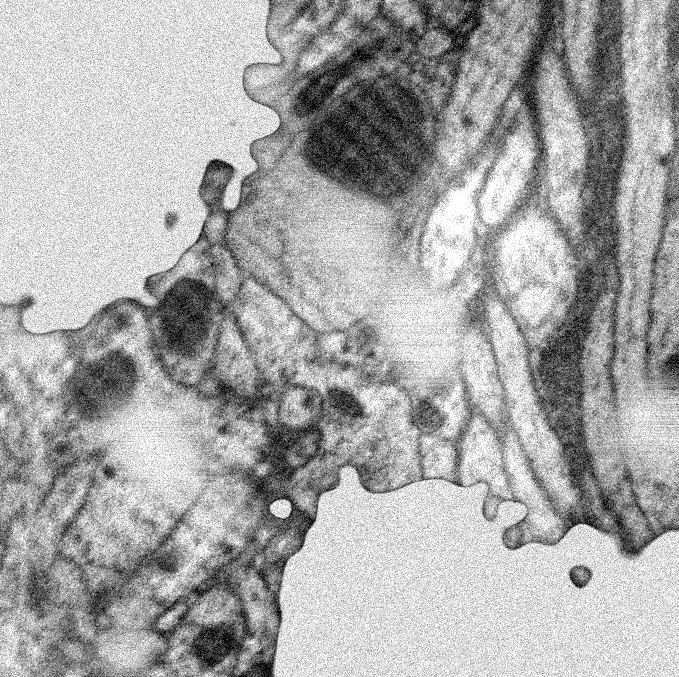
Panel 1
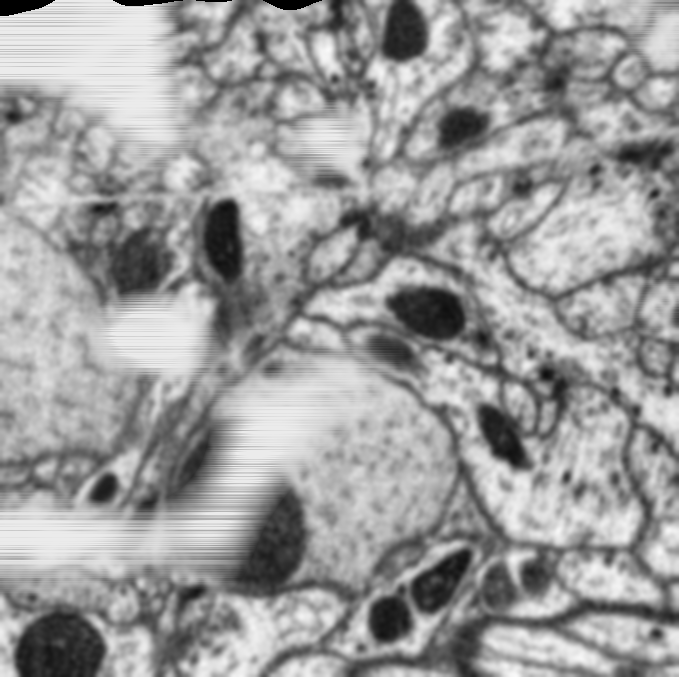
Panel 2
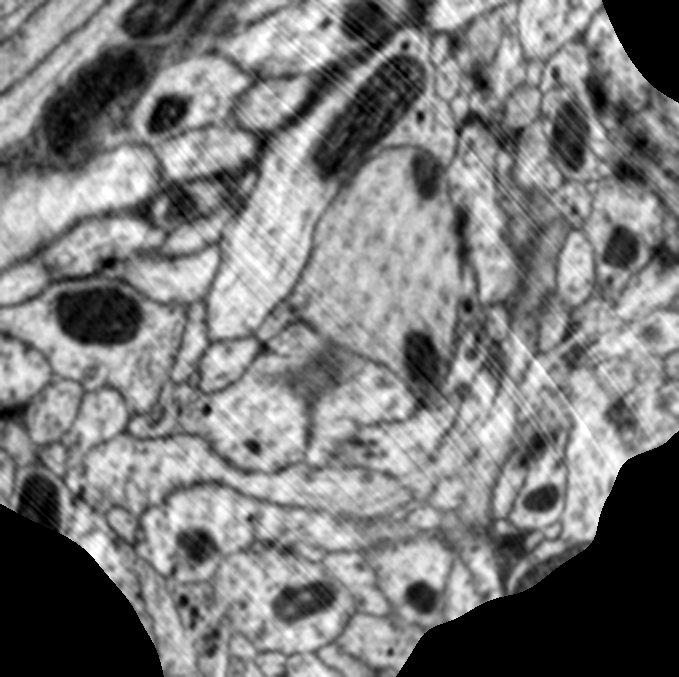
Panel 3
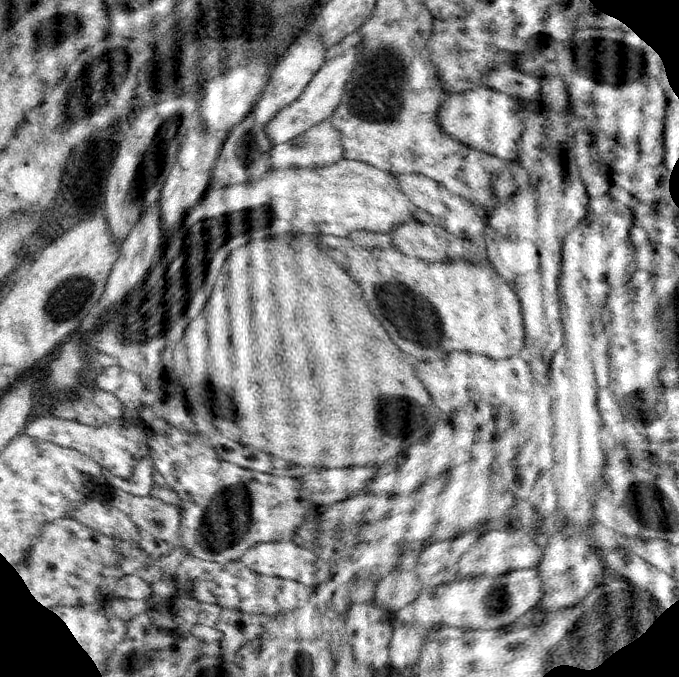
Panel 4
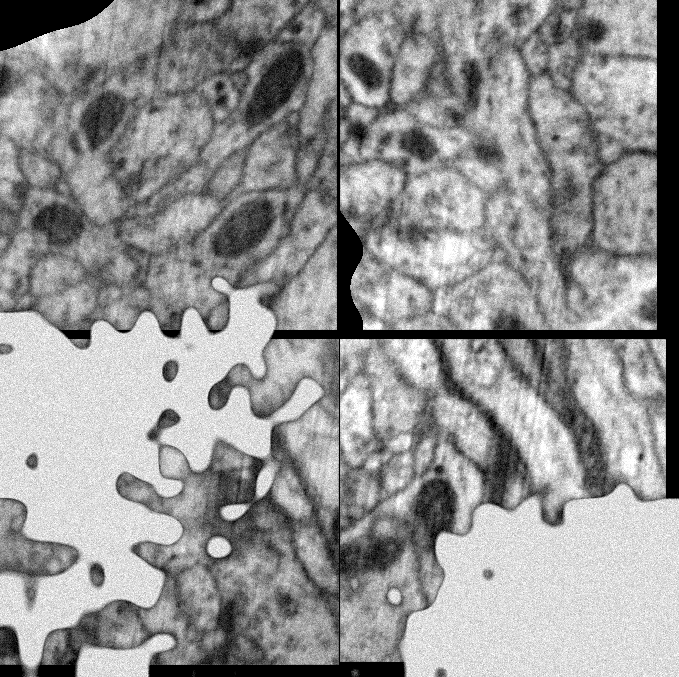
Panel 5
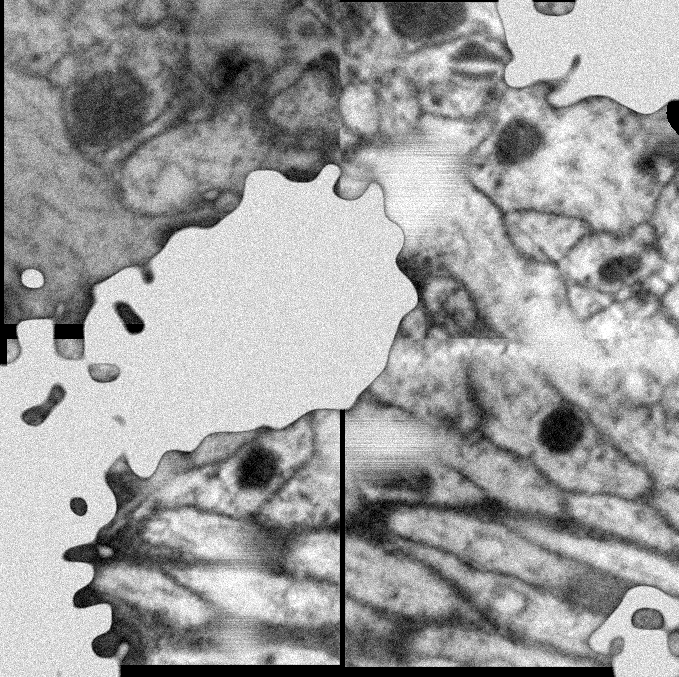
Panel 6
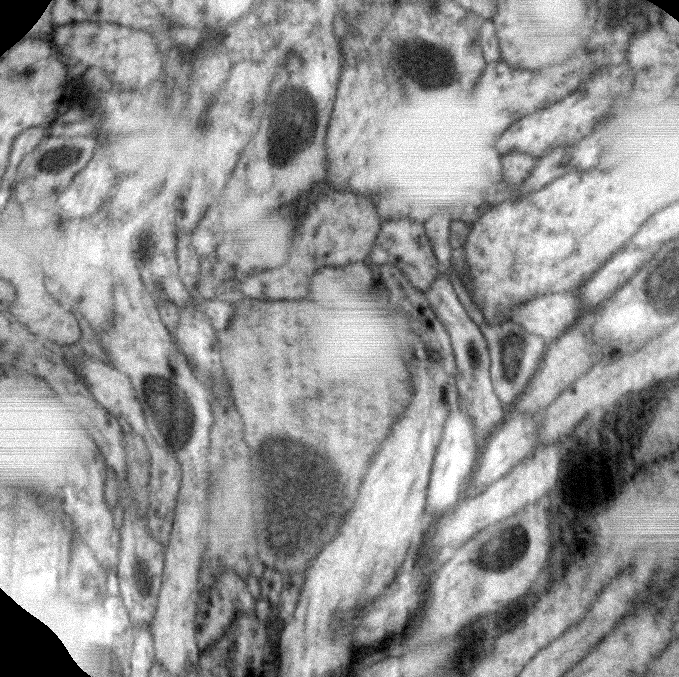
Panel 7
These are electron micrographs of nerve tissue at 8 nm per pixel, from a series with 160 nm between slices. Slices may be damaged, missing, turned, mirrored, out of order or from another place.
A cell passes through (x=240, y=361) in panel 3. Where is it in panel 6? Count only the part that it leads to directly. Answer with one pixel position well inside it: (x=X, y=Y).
(x=415, y=326)

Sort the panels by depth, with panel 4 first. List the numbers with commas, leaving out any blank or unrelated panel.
4, 3, 5, 7, 1, 2, 6

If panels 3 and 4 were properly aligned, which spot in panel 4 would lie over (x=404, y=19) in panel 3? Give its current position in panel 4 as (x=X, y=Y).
(x=61, y=324)

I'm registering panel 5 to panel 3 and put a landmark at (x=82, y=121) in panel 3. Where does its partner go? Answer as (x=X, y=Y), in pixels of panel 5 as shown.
(x=333, y=378)

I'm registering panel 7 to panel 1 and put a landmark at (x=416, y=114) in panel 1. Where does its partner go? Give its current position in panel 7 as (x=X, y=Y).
(x=311, y=568)

